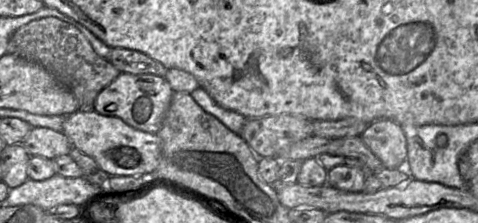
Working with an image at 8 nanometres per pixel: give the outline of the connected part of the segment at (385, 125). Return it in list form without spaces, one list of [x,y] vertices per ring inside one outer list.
[[[387,119],[377,120],[369,124],[360,137],[384,168],[404,168],[407,142],[398,123]]]

